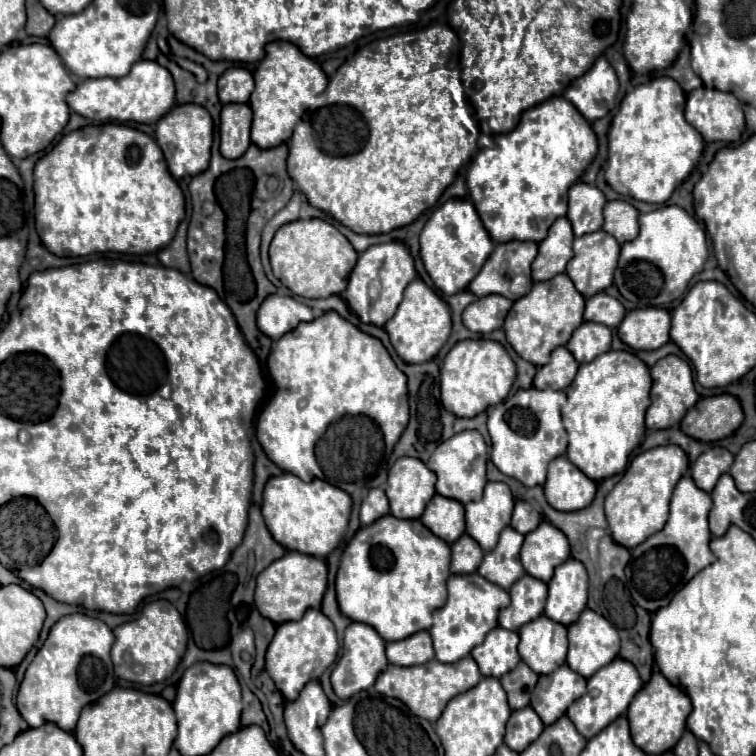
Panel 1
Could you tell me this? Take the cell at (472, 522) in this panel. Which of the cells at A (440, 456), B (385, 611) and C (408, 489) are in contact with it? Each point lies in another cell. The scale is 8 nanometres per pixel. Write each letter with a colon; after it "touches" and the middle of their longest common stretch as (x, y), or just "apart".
A: touches (477, 499)
B: apart
C: apart

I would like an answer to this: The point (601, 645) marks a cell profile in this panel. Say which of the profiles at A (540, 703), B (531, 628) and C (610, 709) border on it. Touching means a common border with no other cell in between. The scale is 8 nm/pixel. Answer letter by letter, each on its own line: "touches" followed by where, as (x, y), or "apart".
A: touches (576, 671)
B: touches (568, 644)
C: touches (602, 666)

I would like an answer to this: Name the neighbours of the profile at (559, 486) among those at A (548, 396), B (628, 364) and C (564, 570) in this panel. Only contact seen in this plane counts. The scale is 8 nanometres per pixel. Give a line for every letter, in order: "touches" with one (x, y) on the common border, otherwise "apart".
A: touches (547, 467)
B: touches (579, 469)
C: apart

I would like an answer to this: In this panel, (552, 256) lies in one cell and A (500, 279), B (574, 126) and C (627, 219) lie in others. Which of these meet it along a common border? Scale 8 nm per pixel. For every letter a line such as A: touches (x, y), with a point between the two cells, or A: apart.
A: touches (532, 262)
B: touches (551, 225)
C: apart

